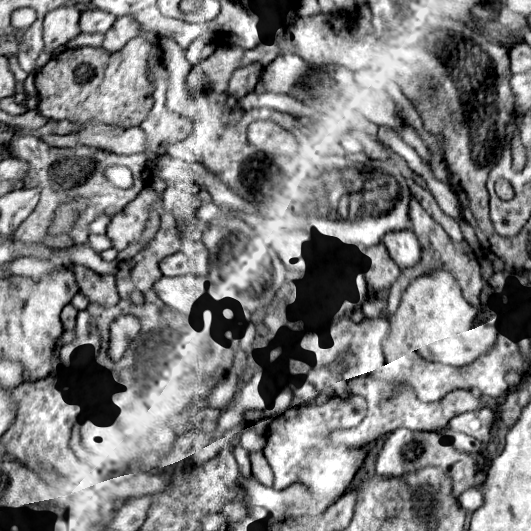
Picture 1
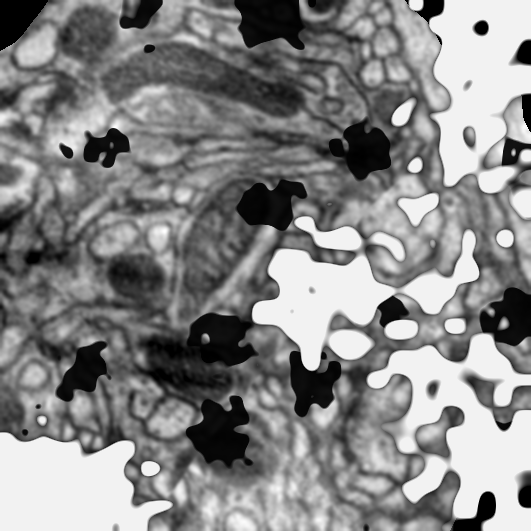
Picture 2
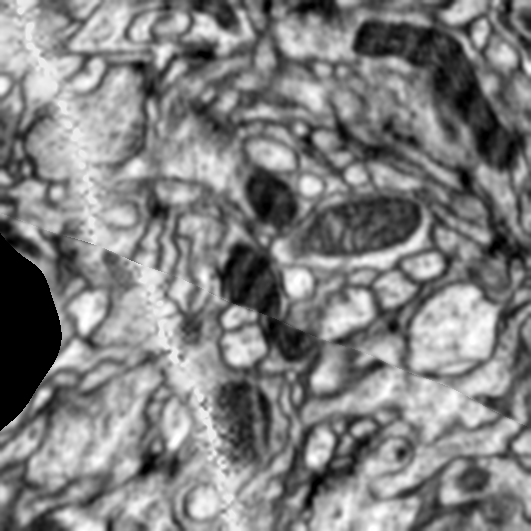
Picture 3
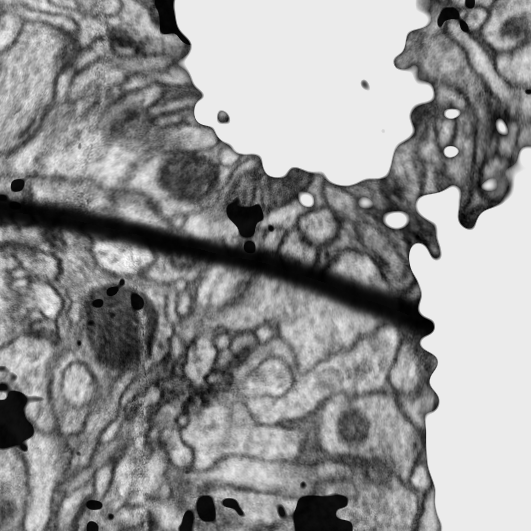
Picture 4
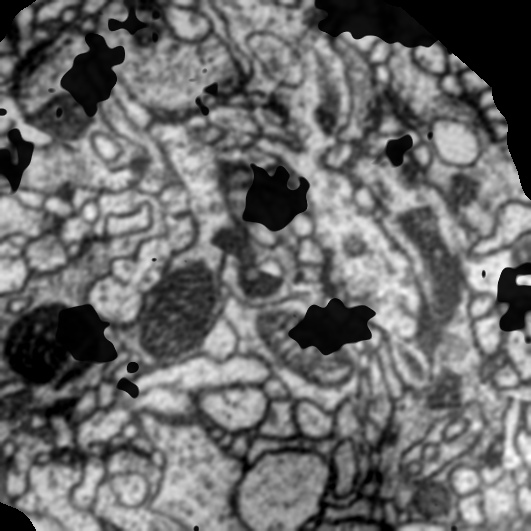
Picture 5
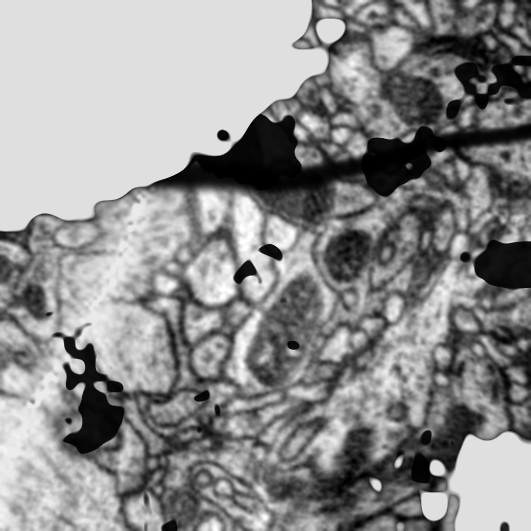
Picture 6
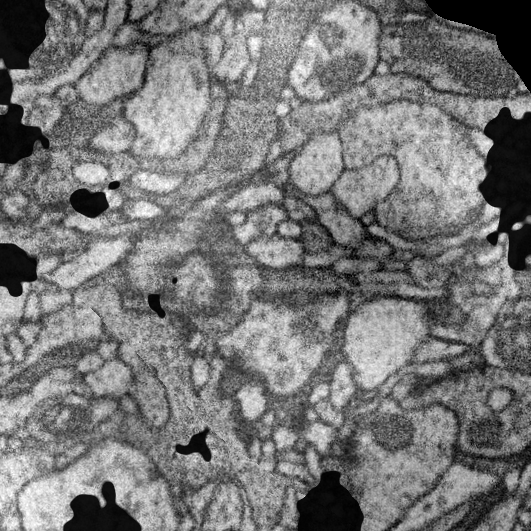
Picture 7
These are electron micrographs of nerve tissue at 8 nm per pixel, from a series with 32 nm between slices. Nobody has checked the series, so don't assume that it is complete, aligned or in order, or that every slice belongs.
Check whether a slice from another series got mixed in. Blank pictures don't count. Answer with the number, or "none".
7

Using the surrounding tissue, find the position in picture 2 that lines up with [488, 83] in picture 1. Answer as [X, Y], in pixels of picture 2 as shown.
[204, 62]

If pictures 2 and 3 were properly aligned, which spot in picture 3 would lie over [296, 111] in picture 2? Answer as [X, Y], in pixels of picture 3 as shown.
[501, 168]

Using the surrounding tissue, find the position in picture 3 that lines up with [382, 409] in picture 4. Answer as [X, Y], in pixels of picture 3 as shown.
[503, 466]

